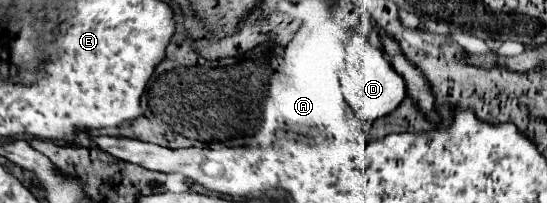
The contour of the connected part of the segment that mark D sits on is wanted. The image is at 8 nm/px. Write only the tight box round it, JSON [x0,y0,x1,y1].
[340,42,406,122]

